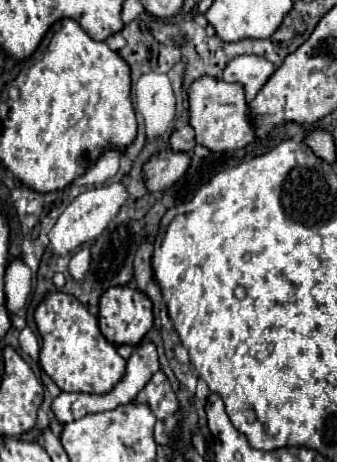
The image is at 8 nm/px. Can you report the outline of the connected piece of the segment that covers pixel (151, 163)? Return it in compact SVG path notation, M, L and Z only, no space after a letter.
M165 149L157 153L155 157L151 157L143 167L149 191L159 193L171 187L173 183L177 183L183 177L183 173L187 171L189 163L191 163L189 153L183 153L183 151L175 153L171 149Z

